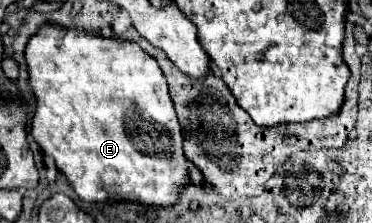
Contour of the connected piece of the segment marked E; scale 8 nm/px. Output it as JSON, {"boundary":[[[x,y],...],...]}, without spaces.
{"boundary":[[[44,24],[36,34],[32,34],[26,44],[24,58],[36,100],[32,136],[40,144],[42,152],[54,158],[56,168],[64,172],[82,200],[132,200],[156,206],[170,206],[178,200],[182,184],[190,180],[184,166],[184,138],[168,96],[166,78],[154,58],[150,58],[136,42],[102,36],[100,32],[88,32],[84,28],[64,28],[58,24]]]}

